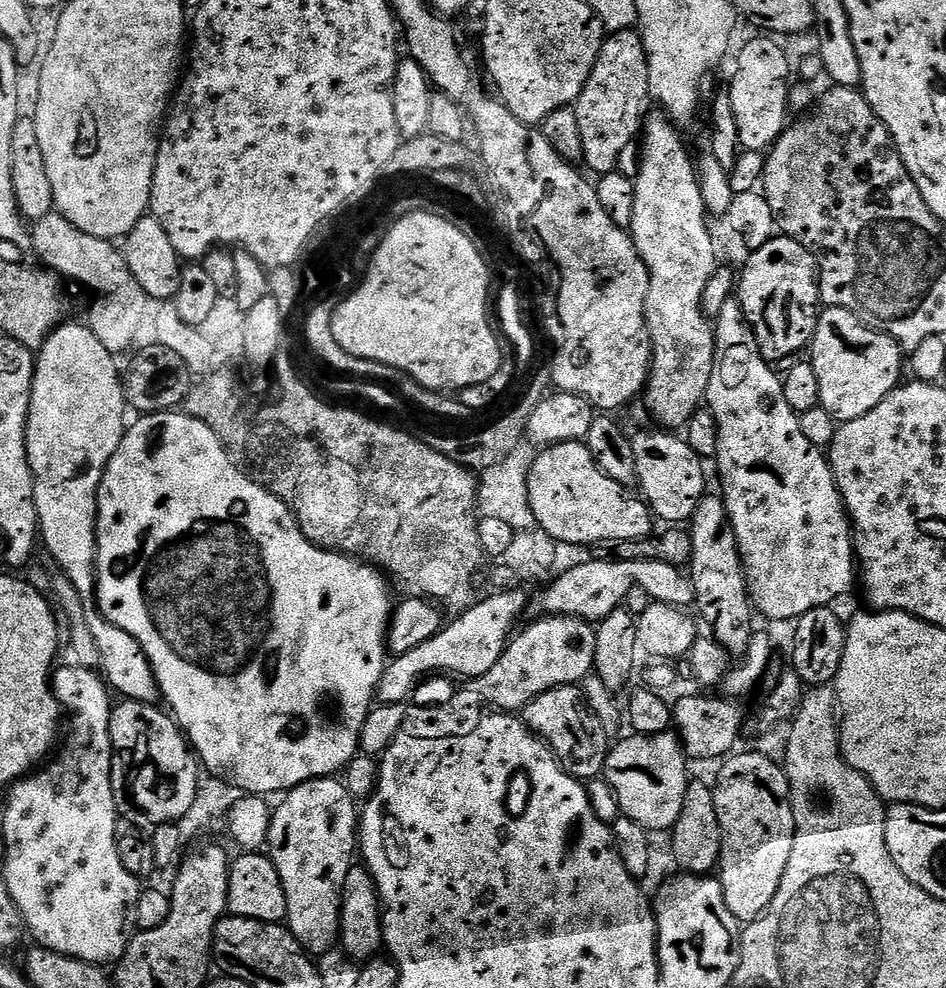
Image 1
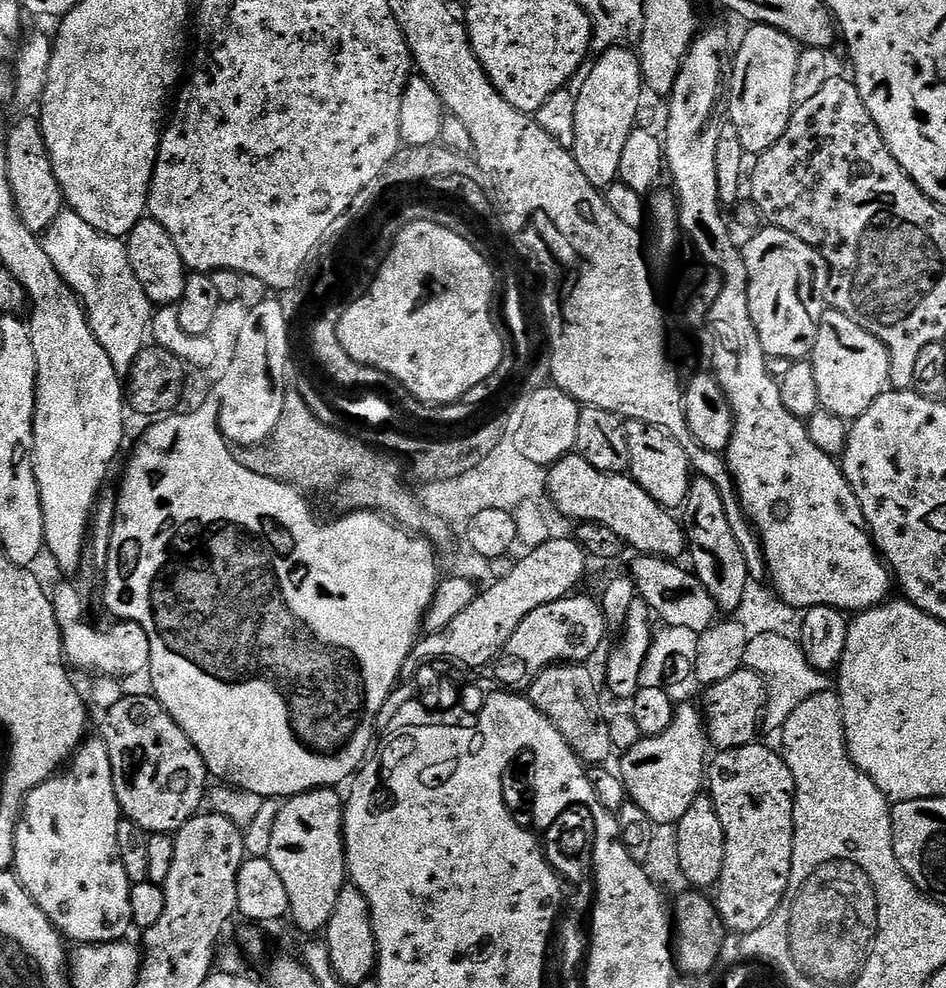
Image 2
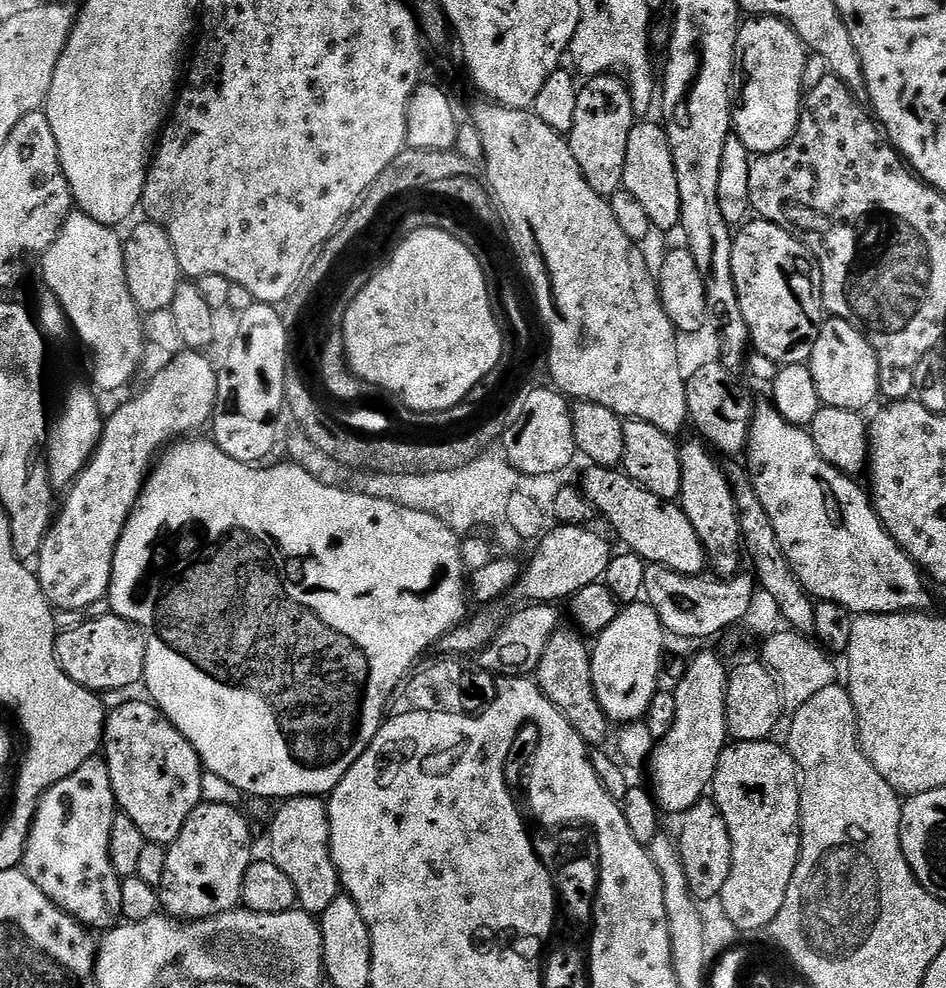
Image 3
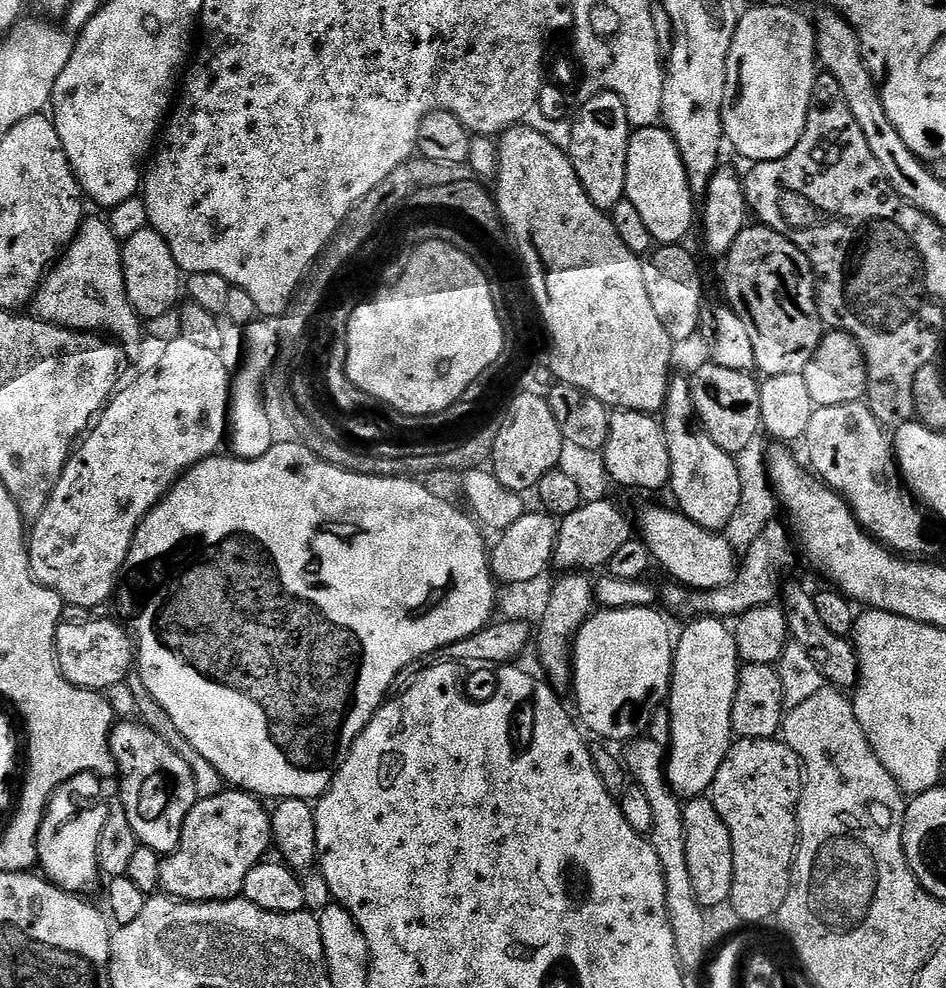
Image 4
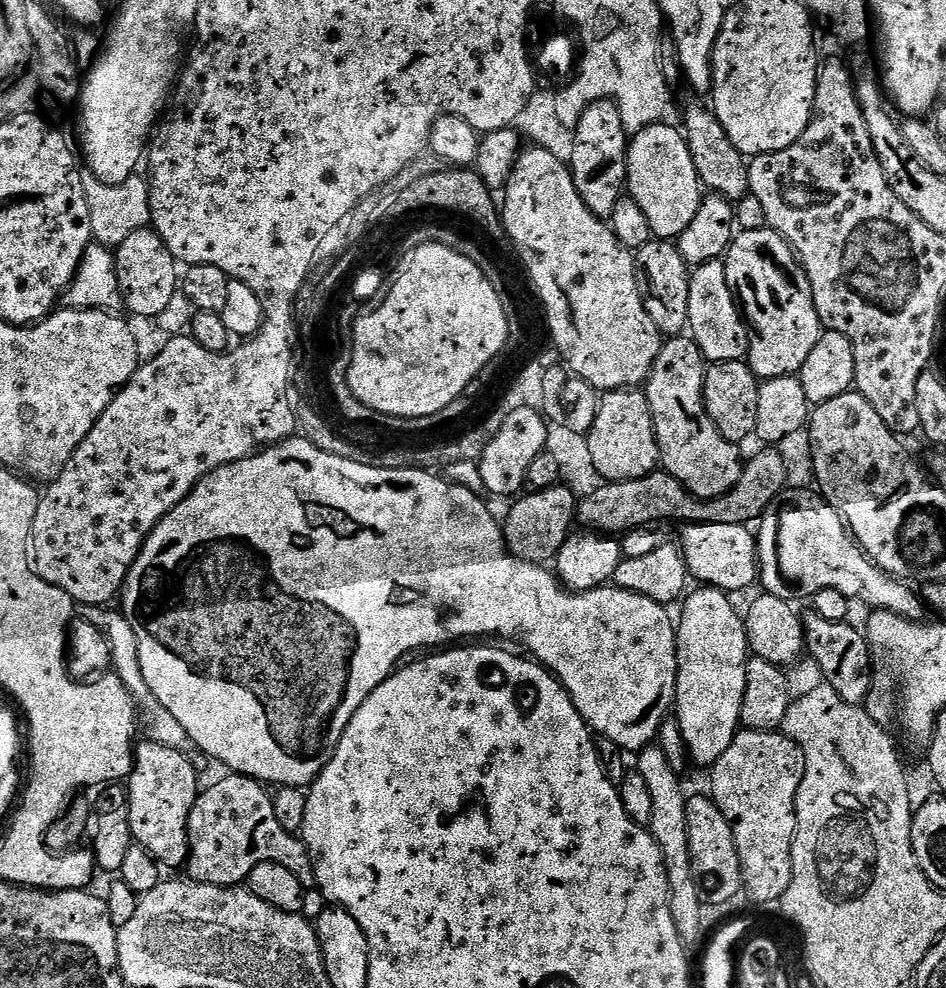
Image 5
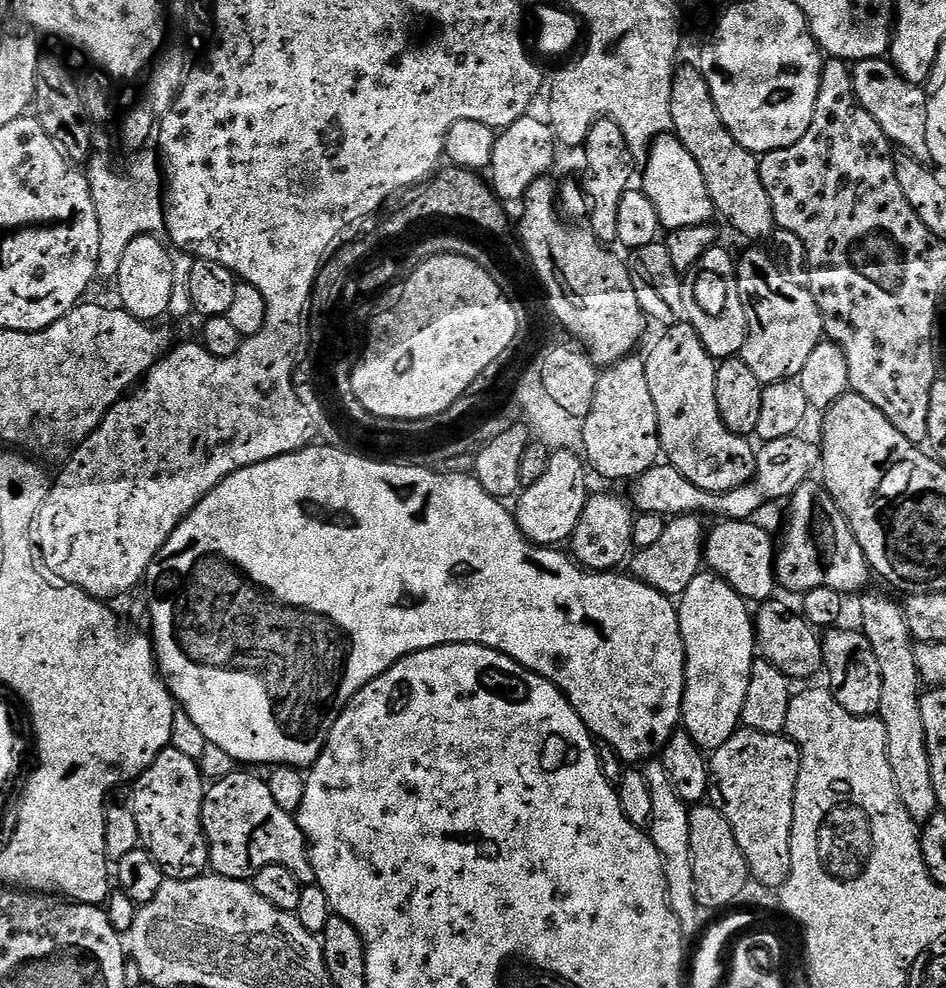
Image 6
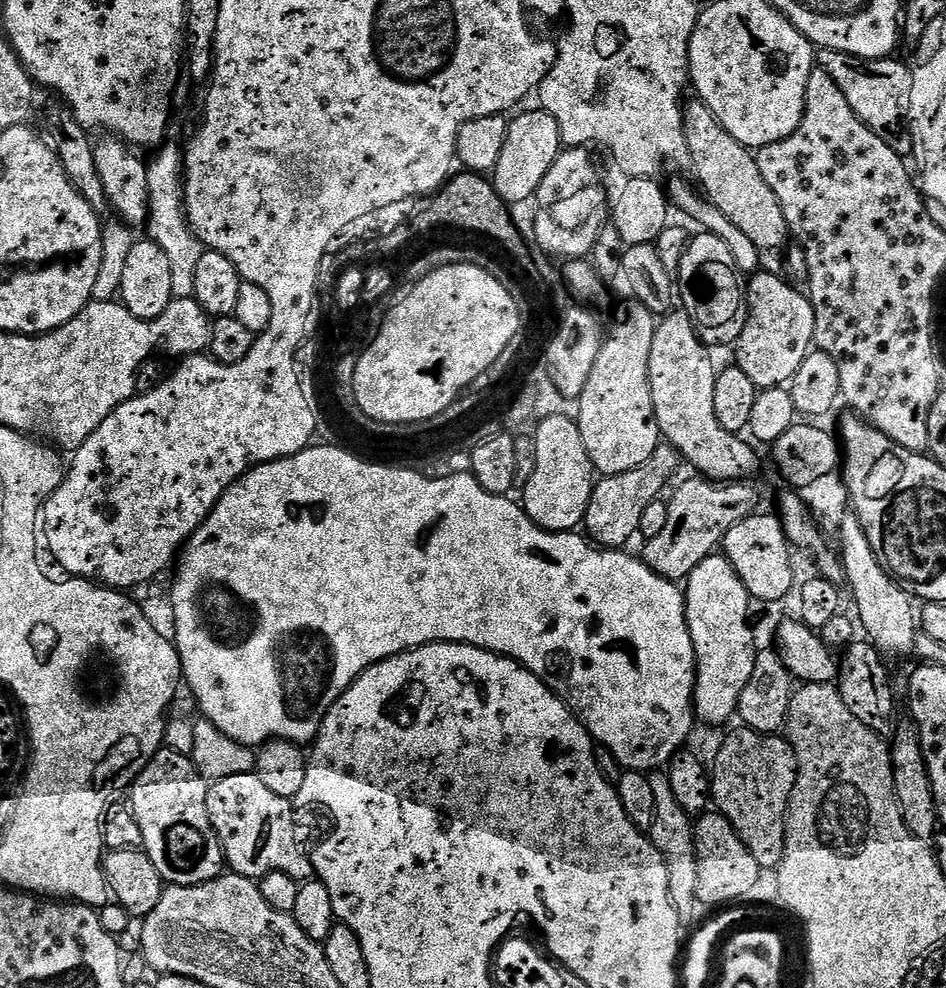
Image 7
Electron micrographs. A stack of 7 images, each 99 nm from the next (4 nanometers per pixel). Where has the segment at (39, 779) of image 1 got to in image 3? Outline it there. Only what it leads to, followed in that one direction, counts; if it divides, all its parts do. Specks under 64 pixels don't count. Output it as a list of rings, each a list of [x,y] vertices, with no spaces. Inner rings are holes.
[[[103,759],[88,760],[70,778],[62,778],[44,797],[36,811],[32,829],[26,842],[22,871],[63,912],[70,914],[89,930],[107,930],[117,927],[122,910],[122,877],[110,862],[110,826],[114,826],[117,814],[114,790],[110,786],[110,770]]]

